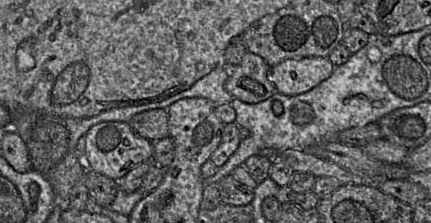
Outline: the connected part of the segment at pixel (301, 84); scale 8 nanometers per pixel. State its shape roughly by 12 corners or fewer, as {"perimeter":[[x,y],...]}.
{"perimeter":[[328,57],[290,58],[270,67],[277,93],[295,96],[328,79]]}

